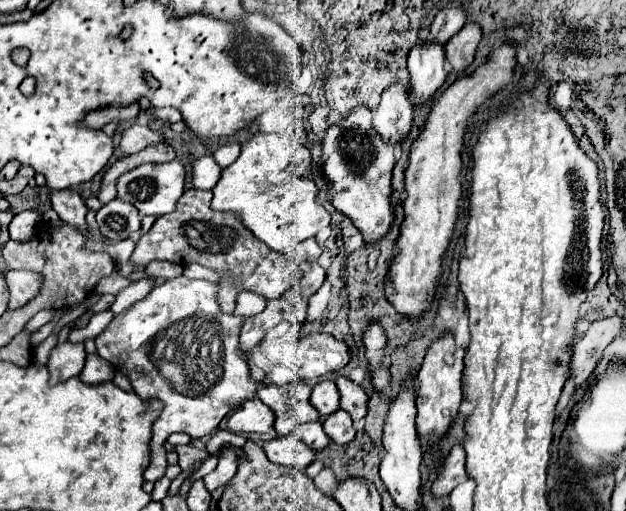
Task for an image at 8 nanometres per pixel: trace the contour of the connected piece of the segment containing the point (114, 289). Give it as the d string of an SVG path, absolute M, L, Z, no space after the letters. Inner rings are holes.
M112 272L108 278L102 278L100 282L98 282L98 286L96 286L96 292L100 292L100 294L118 294L118 290L122 290L122 288L126 288L126 286L130 286L132 284L132 280L130 278L126 278L126 276L120 276L118 272Z

